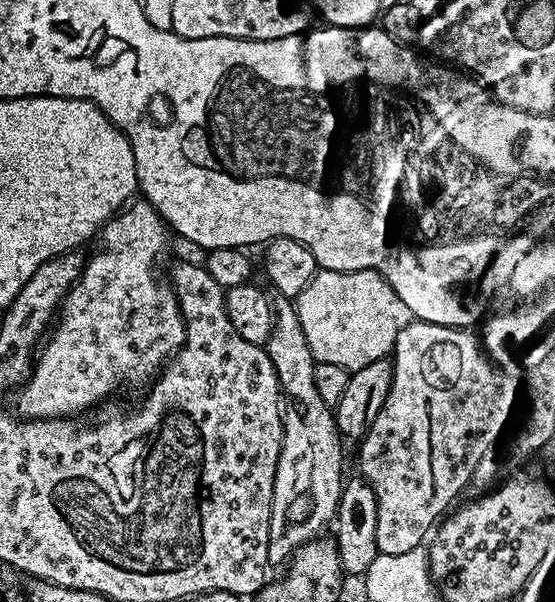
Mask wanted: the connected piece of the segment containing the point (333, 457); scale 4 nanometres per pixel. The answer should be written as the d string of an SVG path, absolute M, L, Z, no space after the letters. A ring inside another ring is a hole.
M280 298L275 301L274 323L270 330L270 334L268 335L266 351L278 376L278 382L280 383L280 394L282 397L282 411L280 417L282 418L282 426L284 427L282 430L282 446L280 447L280 453L278 454L278 470L274 474L274 498L272 499L272 513L270 514L270 542L268 543L268 563L269 565L275 566L275 564L280 563L280 565L283 565L297 548L300 548L306 542L317 539L317 537L323 533L320 531L322 531L327 524L329 527L329 525L333 523L336 514L336 507L340 501L340 490L342 487L342 475L340 476L340 471L344 468L344 452L340 449L342 438L336 431L336 421L333 409L326 402L322 402L322 398L318 398L318 390L314 390L314 370L316 369L316 364L313 361L312 351L306 342L305 335L302 334L302 324L298 322L296 305L291 299Z

